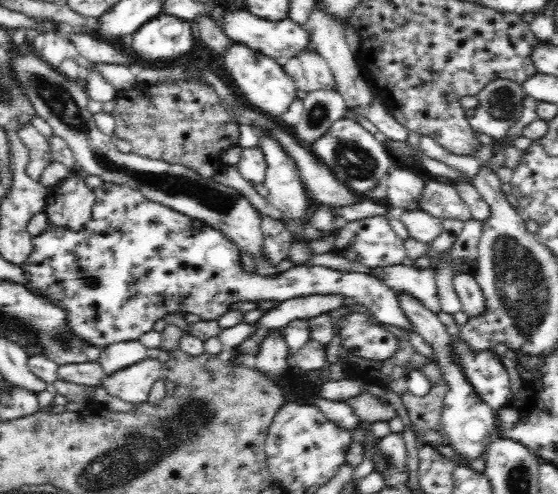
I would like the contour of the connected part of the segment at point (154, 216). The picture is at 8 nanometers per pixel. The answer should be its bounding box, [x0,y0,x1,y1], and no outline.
[21,181,413,349]

